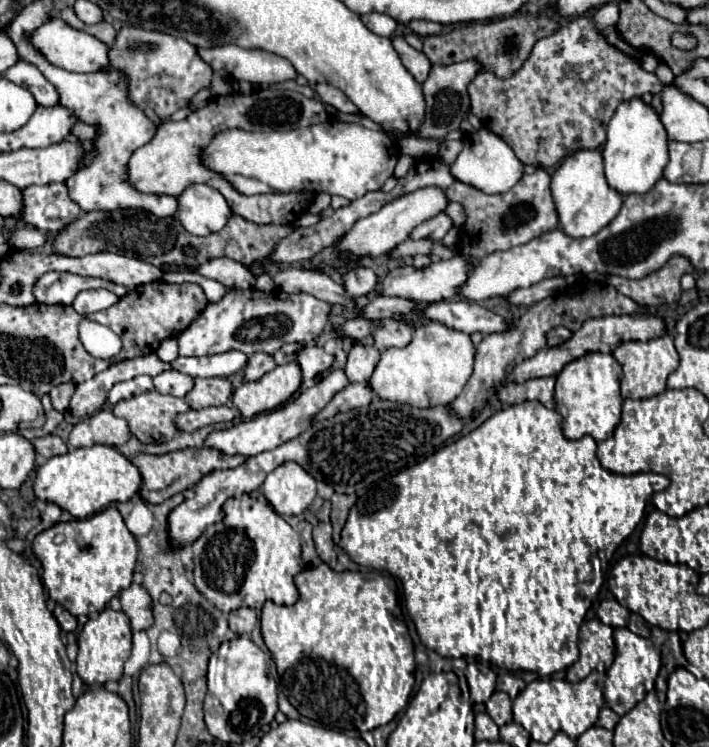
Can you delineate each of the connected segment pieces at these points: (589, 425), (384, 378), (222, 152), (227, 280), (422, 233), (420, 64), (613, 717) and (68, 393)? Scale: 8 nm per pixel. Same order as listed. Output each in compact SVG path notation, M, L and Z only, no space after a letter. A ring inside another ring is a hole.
M586 353L586 357L580 357L578 361L568 363L558 373L554 399L557 410L567 408L562 430L568 439L574 441L584 435L590 435L592 439L600 443L600 441L606 441L614 433L622 413L621 379L620 363L612 355L606 355L606 353Z
M426 321L416 327L414 341L410 341L406 349L382 351L368 385L378 399L418 409L432 409L438 405L450 405L460 395L472 373L472 363L474 345L466 333Z
M330 119L320 125L300 127L292 131L244 131L244 129L226 129L218 133L204 149L202 149L202 165L210 171L222 175L238 193L256 195L256 193L294 193L294 191L312 191L312 193L328 193L342 195L346 199L358 199L368 191L382 189L384 181L392 177L396 161L400 155L400 147L386 133L366 129L358 123L344 123L338 119Z
M226 257L210 259L196 269L168 265L166 271L196 271L196 273L208 277L208 279L214 279L214 281L226 285L228 289L252 289L254 283L256 283L256 277L252 275L252 271L248 267L244 267L236 261L230 261Z
M438 213L436 217L430 217L426 219L424 223L420 223L418 227L414 227L414 231L410 233L410 239L432 239L432 241L440 241L448 229L452 227L452 221L448 215L444 213Z
M394 37L392 43L394 43L394 49L398 51L404 67L412 73L412 77L414 77L418 83L424 83L424 81L428 79L430 69L432 69L432 63L428 61L428 57L426 57L422 51L412 49L402 37Z
M602 707L602 709L600 709L600 717L598 717L598 721L596 721L596 723L598 723L600 727L604 727L604 729L610 729L610 731L612 731L612 729L616 727L618 719L620 719L620 717L618 717L612 709Z
M68 381L68 383L60 383L56 385L52 391L50 391L50 399L52 399L52 405L56 411L64 413L68 409L68 403L70 403L70 397L74 395L74 381Z

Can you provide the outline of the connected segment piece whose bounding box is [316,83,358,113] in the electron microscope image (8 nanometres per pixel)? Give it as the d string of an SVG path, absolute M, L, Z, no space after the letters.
M318 83L316 85L316 93L318 93L318 99L336 107L340 113L358 113L358 107L336 87L332 85L326 85L326 83Z

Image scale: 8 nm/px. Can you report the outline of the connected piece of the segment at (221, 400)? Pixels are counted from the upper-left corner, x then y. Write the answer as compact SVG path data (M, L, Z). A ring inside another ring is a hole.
M212 377L212 379L194 379L194 389L186 395L186 403L190 409L204 409L210 405L224 405L232 393L232 385L228 379Z

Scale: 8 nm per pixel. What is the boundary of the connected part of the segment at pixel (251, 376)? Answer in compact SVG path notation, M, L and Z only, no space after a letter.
M254 353L254 355L248 357L248 363L244 367L244 379L246 381L256 381L264 373L272 371L274 367L276 367L276 363L274 363L274 359L270 355L266 355L266 353Z

